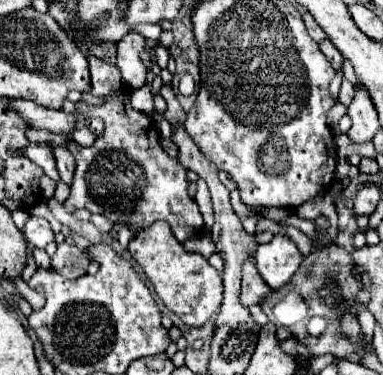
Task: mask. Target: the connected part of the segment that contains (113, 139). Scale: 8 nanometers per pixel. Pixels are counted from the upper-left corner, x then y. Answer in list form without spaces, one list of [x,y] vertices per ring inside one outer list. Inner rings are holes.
[[[122,85],[122,89],[108,93],[102,105],[88,105],[84,101],[76,103],[76,117],[100,117],[104,121],[104,131],[96,137],[92,147],[80,147],[72,135],[64,135],[66,149],[70,149],[76,159],[70,197],[64,207],[68,213],[88,209],[90,213],[104,215],[114,225],[134,227],[134,233],[140,233],[154,221],[164,219],[170,223],[174,237],[184,243],[198,237],[204,227],[202,213],[186,191],[186,169],[164,153],[160,147],[156,119],[136,111],[130,105],[130,97],[132,91]]]

